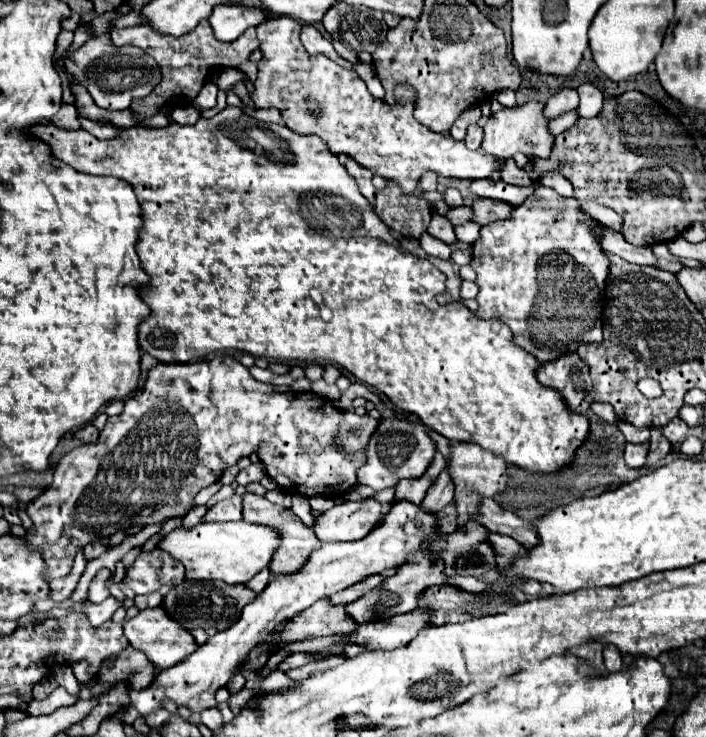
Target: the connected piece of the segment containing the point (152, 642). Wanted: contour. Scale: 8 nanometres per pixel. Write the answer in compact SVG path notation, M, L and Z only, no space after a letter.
M162 608L142 610L134 618L126 620L124 622L124 636L130 640L130 644L136 650L140 650L148 656L148 660L154 664L156 670L170 668L170 666L182 662L186 656L190 656L190 652L194 652L198 648L196 640L190 636L190 632L186 632L184 628L178 628L178 624L174 624L174 620L170 620L166 616L166 612L162 612Z

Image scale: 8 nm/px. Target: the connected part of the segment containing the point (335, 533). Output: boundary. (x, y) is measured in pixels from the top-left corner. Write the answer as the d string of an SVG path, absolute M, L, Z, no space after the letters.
M364 498L358 502L346 500L326 510L324 516L316 520L316 536L322 542L340 540L360 540L364 538L382 516L382 506L376 498Z

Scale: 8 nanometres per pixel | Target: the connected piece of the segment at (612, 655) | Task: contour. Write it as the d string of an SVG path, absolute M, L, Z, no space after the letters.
M604 646L604 664L608 670L618 670L622 668L622 654L618 652L616 646Z

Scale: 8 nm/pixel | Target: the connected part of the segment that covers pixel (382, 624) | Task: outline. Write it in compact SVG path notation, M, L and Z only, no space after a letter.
M412 610L402 616L392 616L386 620L376 620L364 626L358 626L358 636L352 642L364 644L370 650L394 650L400 644L406 646L416 632L428 626L432 618L430 610Z

